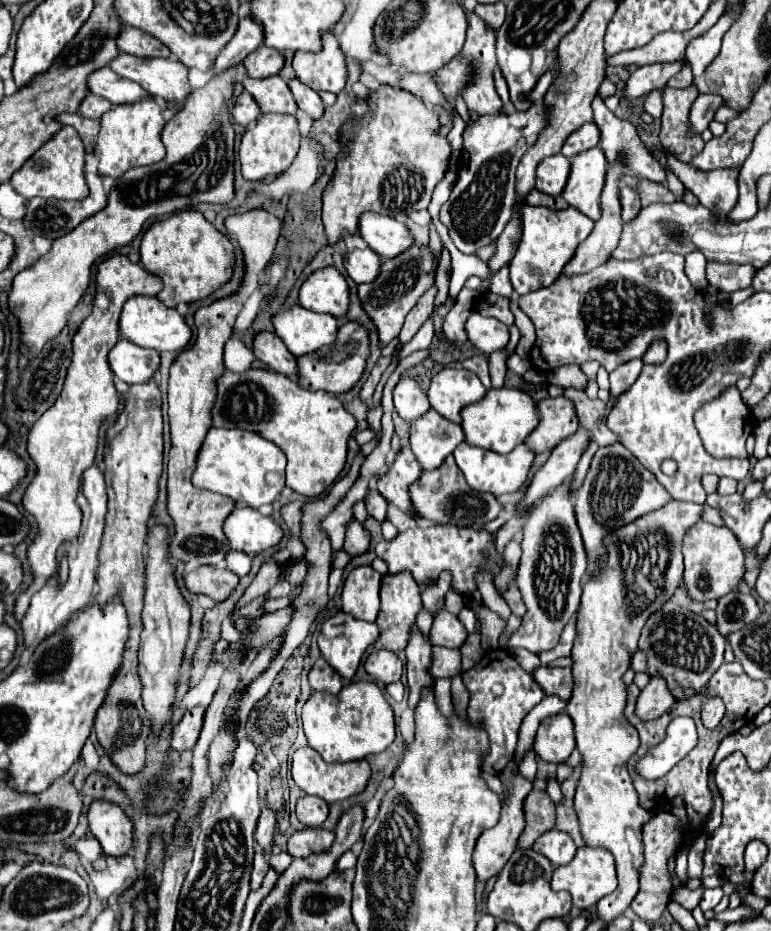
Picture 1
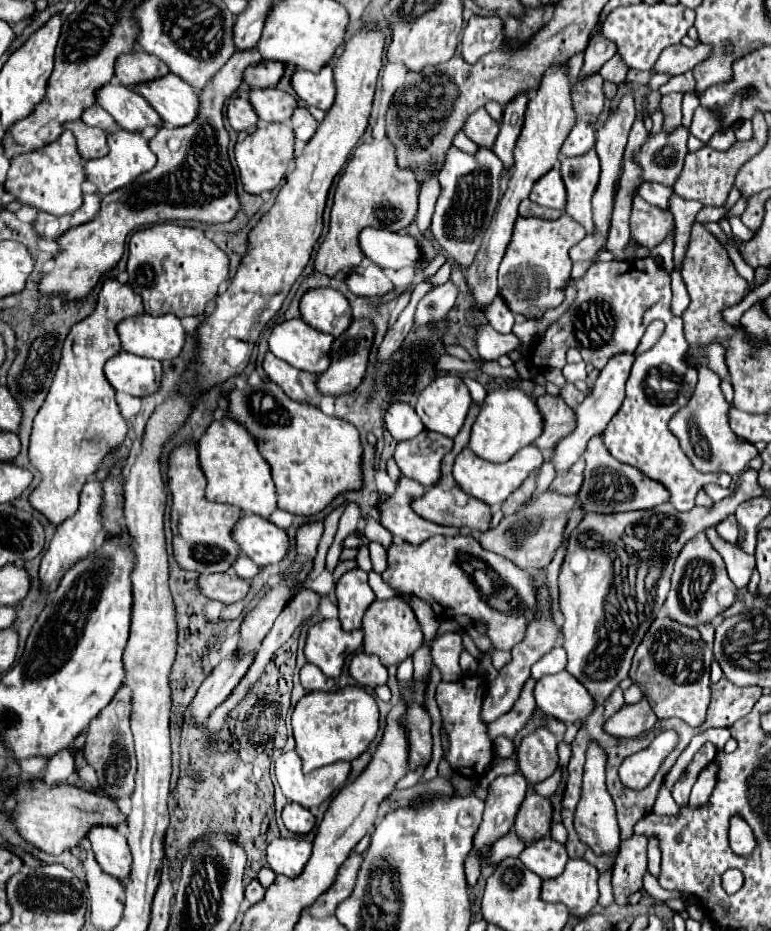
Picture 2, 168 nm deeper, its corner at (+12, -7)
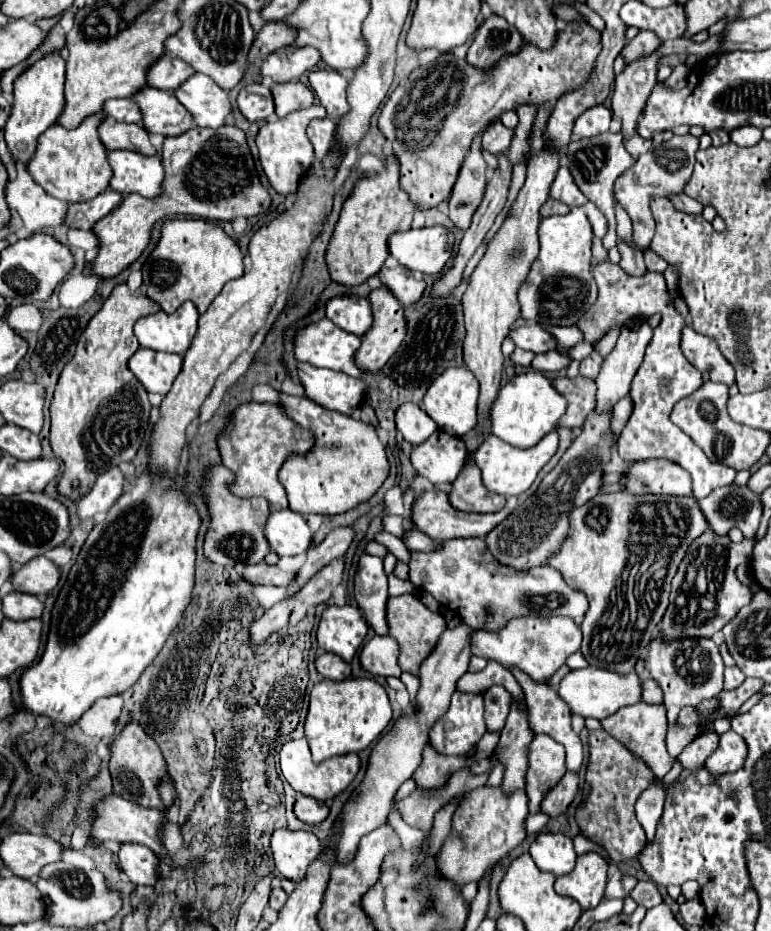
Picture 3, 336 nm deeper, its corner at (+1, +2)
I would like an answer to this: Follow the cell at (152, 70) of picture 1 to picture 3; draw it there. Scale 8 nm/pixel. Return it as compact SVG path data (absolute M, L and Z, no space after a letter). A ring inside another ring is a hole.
M193 75L189 77L173 95L187 107L199 127L219 129L227 125L231 117L231 103L229 93L223 91L215 81L207 75Z

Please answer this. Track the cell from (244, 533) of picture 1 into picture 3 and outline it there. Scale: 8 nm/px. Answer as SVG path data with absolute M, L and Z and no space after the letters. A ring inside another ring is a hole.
M291 509L271 511L265 535L271 549L281 557L307 553L313 543L313 531L309 529L305 517L301 513L293 513Z

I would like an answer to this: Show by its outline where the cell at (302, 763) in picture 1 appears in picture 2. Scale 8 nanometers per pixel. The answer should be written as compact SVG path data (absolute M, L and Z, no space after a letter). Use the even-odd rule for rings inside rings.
M294 750L282 754L274 766L284 796L304 808L318 808L344 786L350 774L350 762L336 762L310 774L302 774L300 756Z

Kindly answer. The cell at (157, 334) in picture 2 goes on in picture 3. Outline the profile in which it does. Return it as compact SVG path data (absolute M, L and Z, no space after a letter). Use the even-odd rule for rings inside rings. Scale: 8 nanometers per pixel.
M185 301L175 313L159 311L135 323L135 335L141 347L183 355L197 333L197 307Z

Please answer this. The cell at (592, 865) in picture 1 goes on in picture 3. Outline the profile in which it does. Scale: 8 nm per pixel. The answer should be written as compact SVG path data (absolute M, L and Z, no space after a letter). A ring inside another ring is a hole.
M585 853L577 857L577 865L571 873L557 877L555 891L575 899L585 911L599 905L605 895L605 885L607 861L599 853Z

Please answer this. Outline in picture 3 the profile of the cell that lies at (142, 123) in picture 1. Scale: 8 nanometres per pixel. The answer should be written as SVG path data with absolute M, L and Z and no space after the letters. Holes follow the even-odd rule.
M111 151L109 165L113 167L115 173L109 187L121 195L139 193L143 197L157 197L163 191L163 165L157 155L145 157L141 153L131 153L131 151Z

